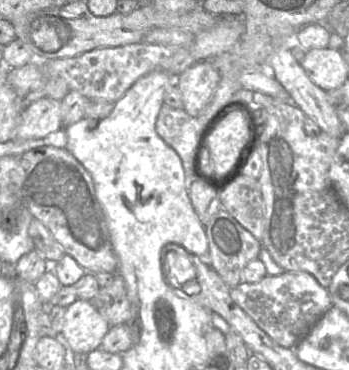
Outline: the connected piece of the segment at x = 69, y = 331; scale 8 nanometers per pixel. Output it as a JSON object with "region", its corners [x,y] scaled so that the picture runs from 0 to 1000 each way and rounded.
{"region":[[[221,808],[189,832],[175,903],[215,954],[252,957],[284,943],[315,884],[258,814]]]}

